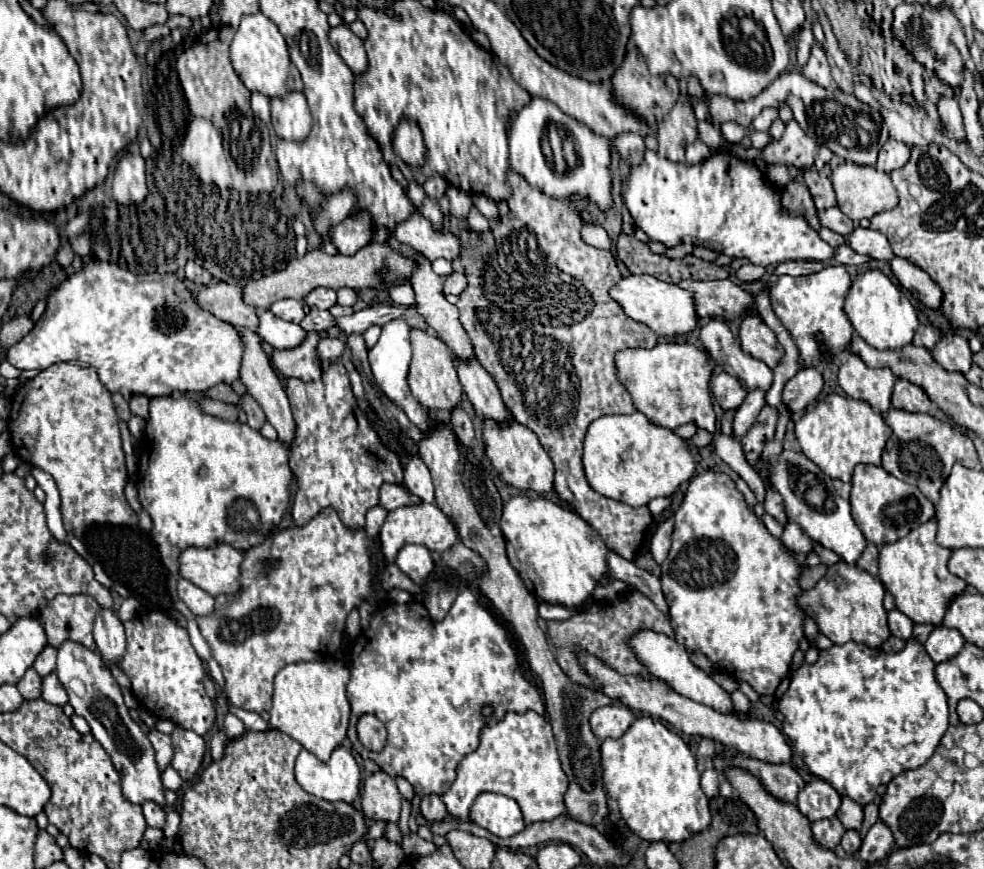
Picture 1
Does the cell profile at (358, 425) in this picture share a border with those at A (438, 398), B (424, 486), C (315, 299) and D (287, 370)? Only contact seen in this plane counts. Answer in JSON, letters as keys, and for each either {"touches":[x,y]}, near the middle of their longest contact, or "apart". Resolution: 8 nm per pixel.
{"A":"apart","B":{"touches":[403,475]},"C":"apart","D":{"touches":[311,380]}}

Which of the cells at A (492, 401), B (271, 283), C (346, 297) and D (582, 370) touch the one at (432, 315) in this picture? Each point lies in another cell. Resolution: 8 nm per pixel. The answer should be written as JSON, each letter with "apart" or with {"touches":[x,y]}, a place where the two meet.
{"A":{"touches":[464,360]},"B":{"touches":[404,256]},"C":"apart","D":{"touches":[464,329]}}

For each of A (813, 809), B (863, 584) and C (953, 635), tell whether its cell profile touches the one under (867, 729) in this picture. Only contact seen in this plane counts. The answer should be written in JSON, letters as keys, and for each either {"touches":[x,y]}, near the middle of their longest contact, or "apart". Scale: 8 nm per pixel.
{"A":{"touches":[830,784]},"B":{"touches":[857,642]},"C":{"touches":[928,654]}}

